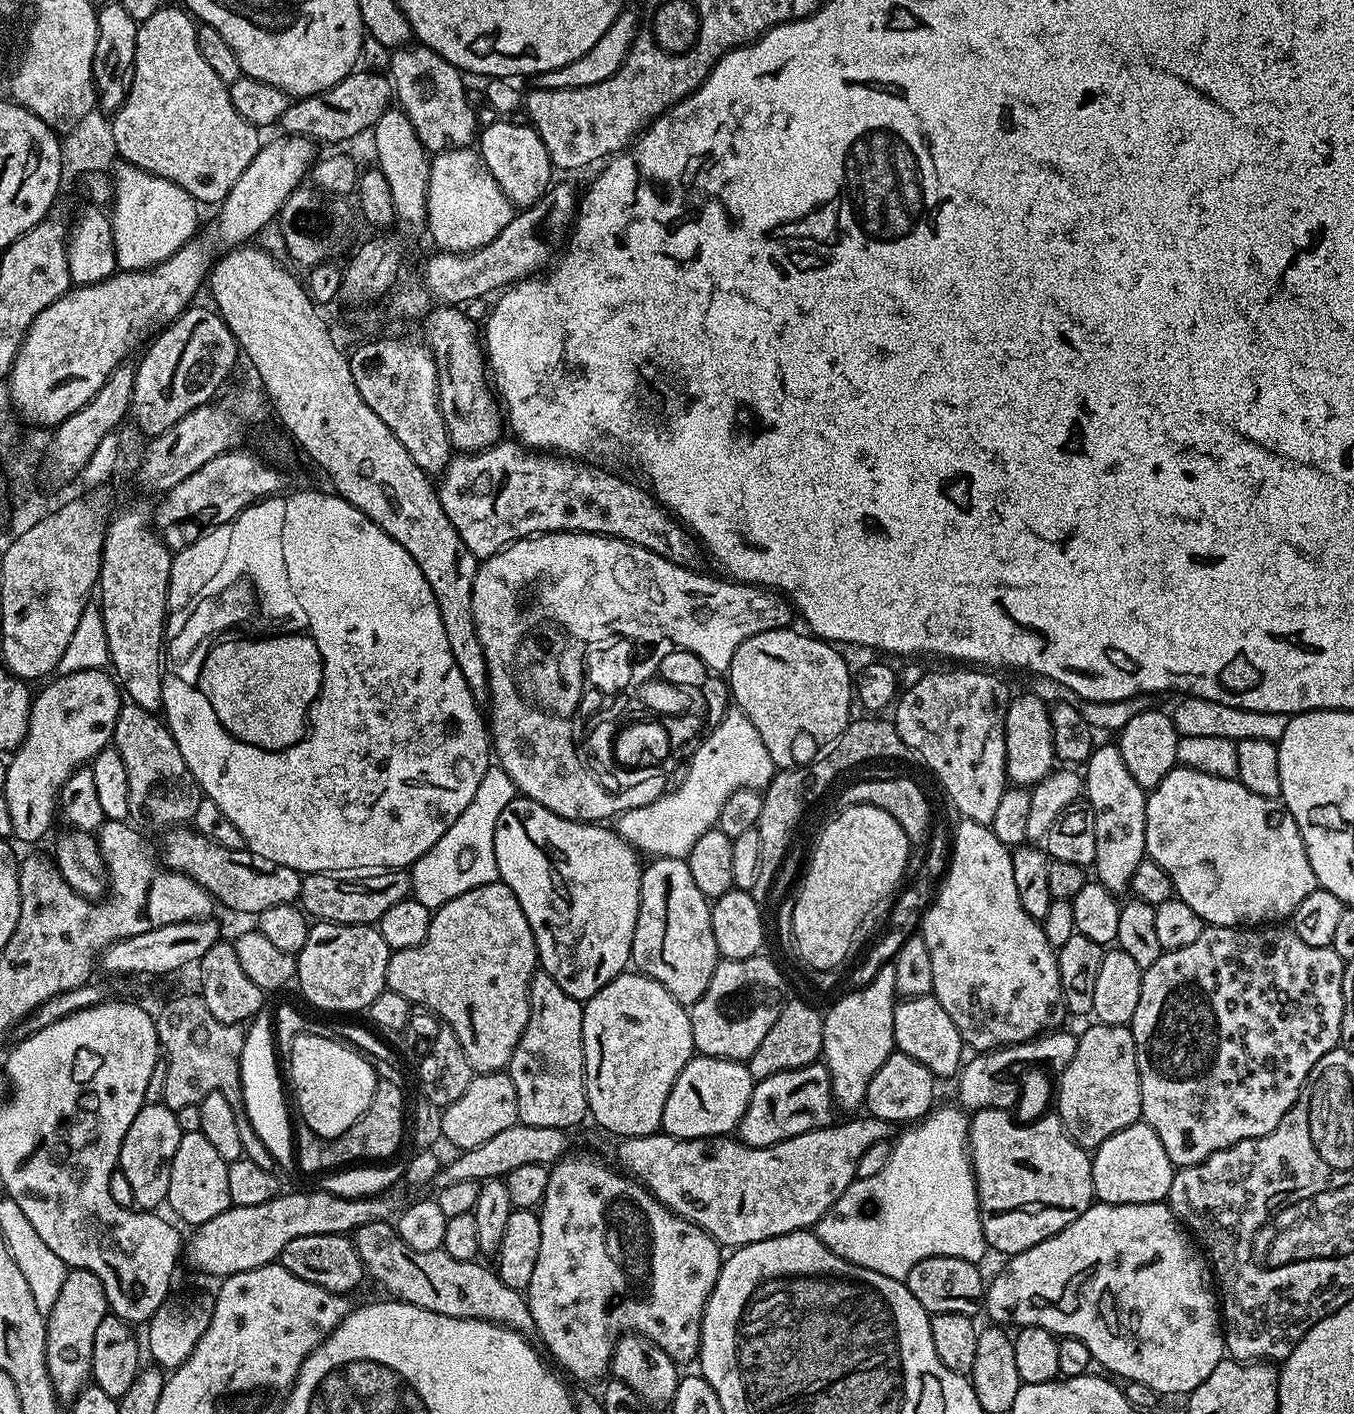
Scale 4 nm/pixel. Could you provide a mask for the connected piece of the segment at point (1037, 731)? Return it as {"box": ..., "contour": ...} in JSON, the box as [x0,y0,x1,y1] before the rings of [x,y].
{"box":[1004,693,1057,786],"contour":[[[1034,693],[1025,696],[1013,695],[1008,701],[1004,715],[1004,737],[1006,738],[1006,770],[1009,781],[1016,786],[1035,786],[1053,771],[1057,763],[1054,734],[1052,733],[1052,713],[1049,705]]]}

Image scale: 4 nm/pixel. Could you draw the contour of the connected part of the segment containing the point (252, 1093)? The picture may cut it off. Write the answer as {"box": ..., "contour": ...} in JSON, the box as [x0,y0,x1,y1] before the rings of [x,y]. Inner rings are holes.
{"box":[240,1008,295,1171],"contour":[[[266,1008],[254,1016],[245,1029],[242,1058],[240,1059],[240,1081],[243,1101],[246,1103],[247,1118],[254,1127],[258,1138],[262,1139],[277,1167],[282,1171],[295,1169],[294,1122],[288,1114],[282,1080],[278,1070],[278,1045],[273,1030],[274,1016]],[[269,1011],[269,1012],[268,1012]]]}

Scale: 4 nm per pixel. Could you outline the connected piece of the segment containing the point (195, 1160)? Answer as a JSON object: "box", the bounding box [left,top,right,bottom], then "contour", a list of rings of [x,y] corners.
{"box":[166,1132,233,1226],"contour":[[[200,1132],[183,1133],[178,1142],[178,1150],[174,1150],[174,1158],[170,1166],[170,1190],[166,1201],[167,1207],[172,1207],[189,1226],[205,1224],[210,1222],[210,1218],[218,1218],[218,1214],[233,1207],[230,1198],[230,1185],[226,1182],[228,1165],[229,1161],[224,1160],[222,1154],[218,1154],[218,1150],[214,1150],[214,1146],[210,1146],[210,1142],[206,1142],[203,1134]]]}

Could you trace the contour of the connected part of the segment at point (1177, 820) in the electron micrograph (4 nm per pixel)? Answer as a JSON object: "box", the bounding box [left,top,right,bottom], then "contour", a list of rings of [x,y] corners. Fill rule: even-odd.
{"box":[1146,766,1314,928],"contour":[[[1179,766],[1172,768],[1170,774],[1166,778],[1162,778],[1162,782],[1157,788],[1153,788],[1147,793],[1147,797],[1146,853],[1154,862],[1158,862],[1158,866],[1162,866],[1162,870],[1166,870],[1178,899],[1186,902],[1186,906],[1191,906],[1209,925],[1217,928],[1234,928],[1237,926],[1260,926],[1265,922],[1284,922],[1296,909],[1296,904],[1302,902],[1302,898],[1306,894],[1314,891],[1310,858],[1304,856],[1304,844],[1298,838],[1296,823],[1294,818],[1289,816],[1287,808],[1274,806],[1271,800],[1257,798],[1253,792],[1246,790],[1246,786],[1242,786],[1238,782],[1225,782],[1217,776],[1202,776],[1198,770]]]}

